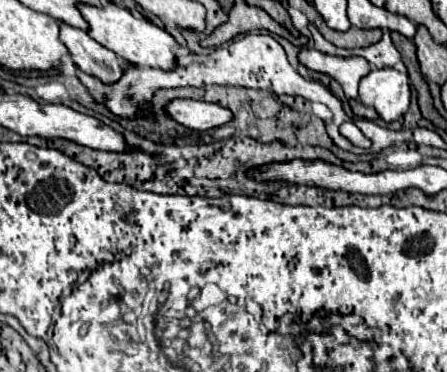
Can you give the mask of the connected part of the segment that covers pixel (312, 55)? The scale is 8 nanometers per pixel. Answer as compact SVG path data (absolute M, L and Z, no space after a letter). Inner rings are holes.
M302 49L298 59L308 69L336 79L348 99L358 99L358 83L370 73L370 65L364 57L334 57L316 49Z

